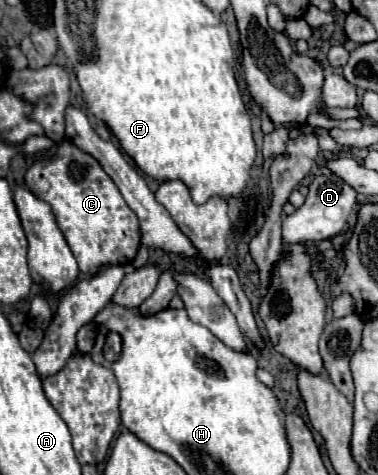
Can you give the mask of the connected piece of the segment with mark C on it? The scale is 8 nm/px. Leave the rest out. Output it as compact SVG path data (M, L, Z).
M63 139L53 159L27 169L25 185L31 193L51 205L81 273L95 275L101 265L125 265L135 259L141 239L135 213L127 207L117 185L103 171L99 161L83 153L77 145Z

